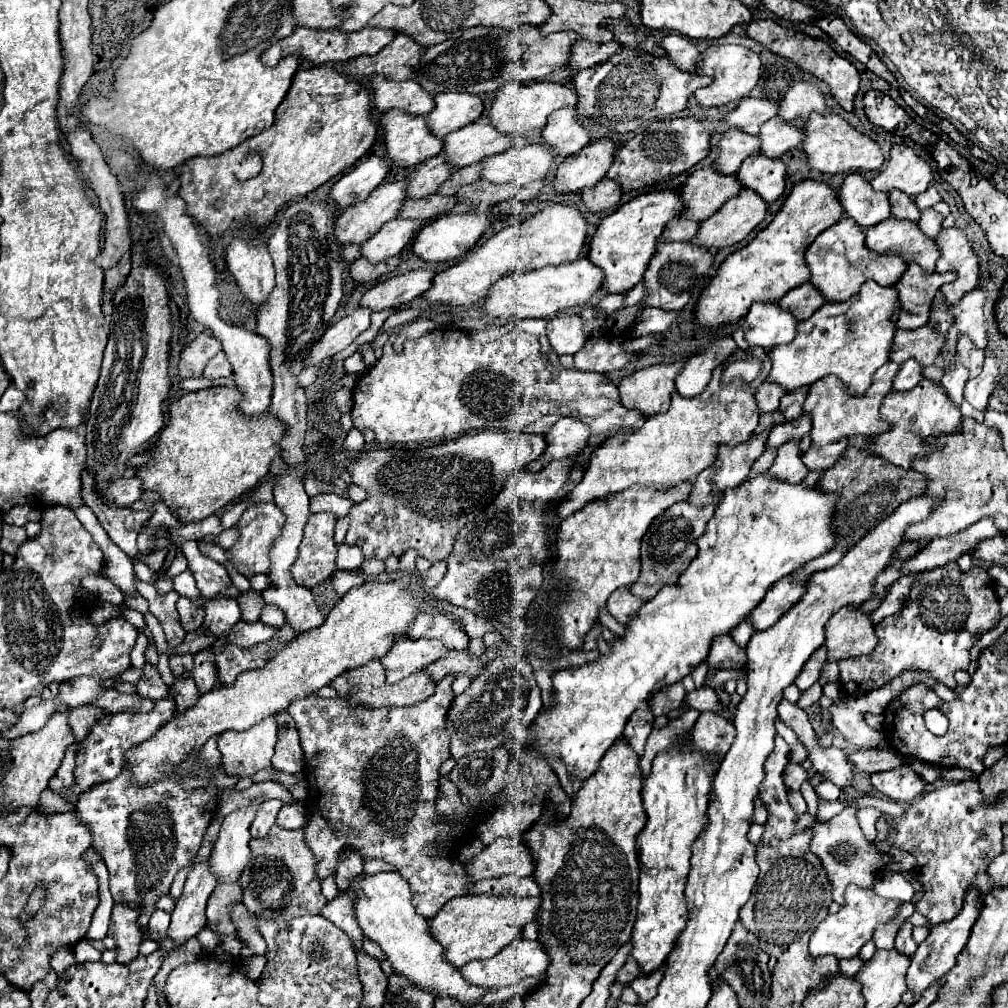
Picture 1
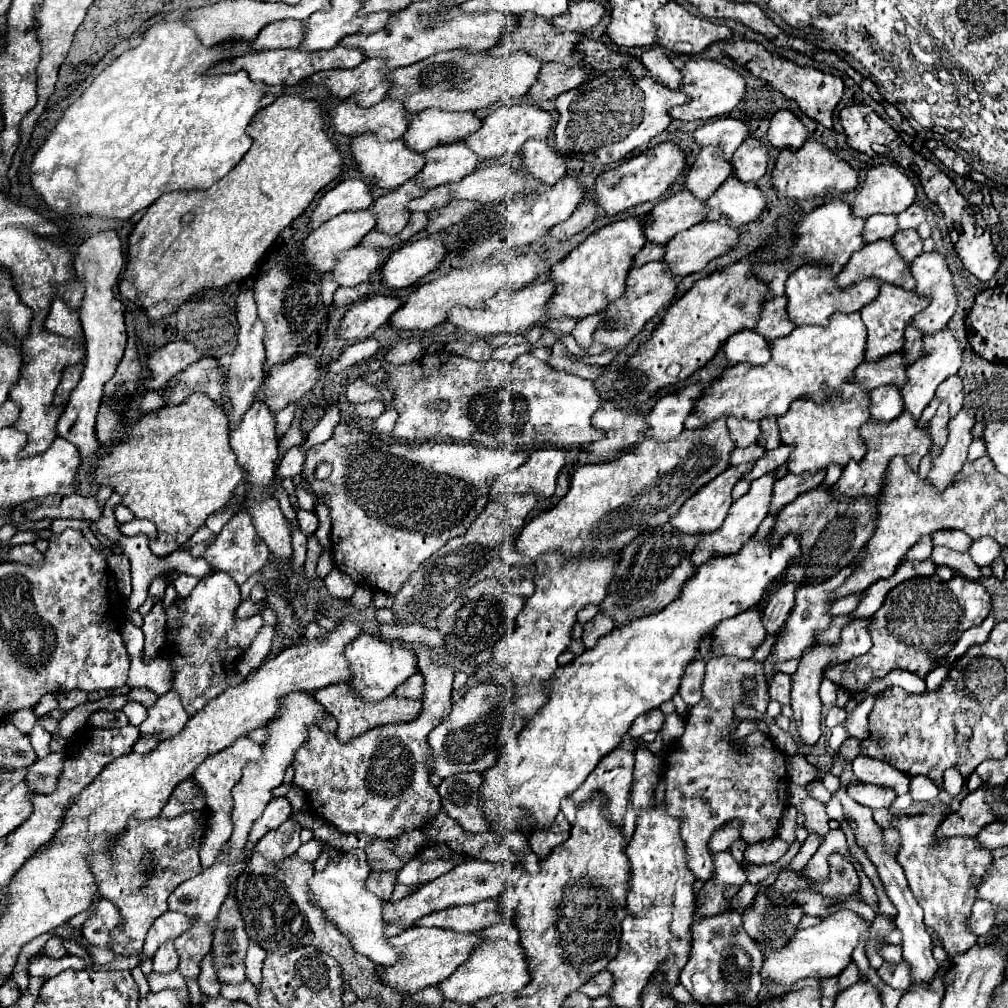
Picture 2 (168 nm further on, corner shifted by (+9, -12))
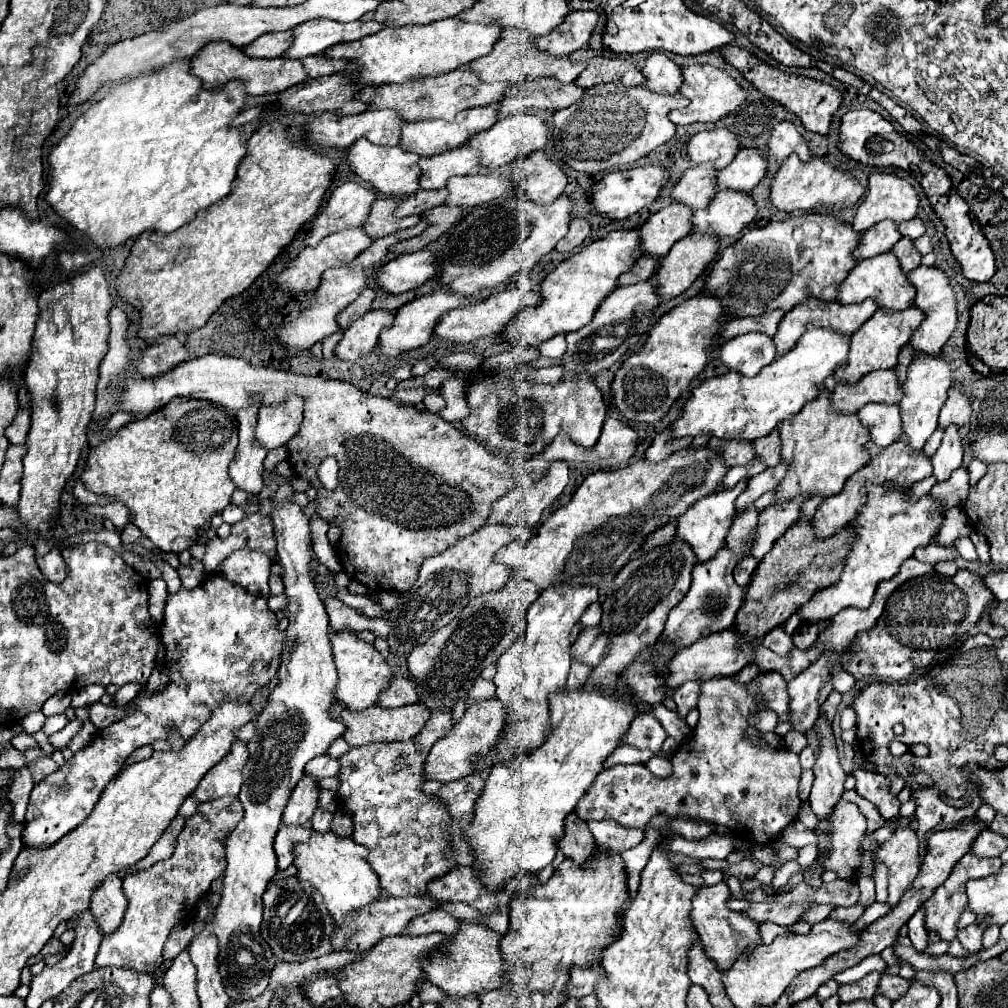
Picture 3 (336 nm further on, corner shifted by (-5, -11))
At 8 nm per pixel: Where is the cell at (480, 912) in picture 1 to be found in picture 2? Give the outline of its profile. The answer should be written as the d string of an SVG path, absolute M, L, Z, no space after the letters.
M413 926L409 930L403 930L401 934L391 938L391 944L397 946L403 954L403 958L395 966L377 966L377 972L381 980L395 990L401 990L405 994L415 994L427 986L439 986L445 978L449 978L469 956L477 946L481 946L485 938L477 932L453 932L449 928L423 928Z

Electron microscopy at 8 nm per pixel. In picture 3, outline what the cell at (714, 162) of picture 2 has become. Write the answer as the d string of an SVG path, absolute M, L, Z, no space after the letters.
M701 163L687 169L677 181L677 185L671 189L673 201L683 203L693 211L707 207L715 193L715 169L711 167L711 163Z

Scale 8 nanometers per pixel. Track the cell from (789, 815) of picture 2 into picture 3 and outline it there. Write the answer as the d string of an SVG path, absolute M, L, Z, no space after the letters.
M807 845L803 849L799 849L799 857L797 857L797 863L799 863L801 870L811 867L813 861L817 857L817 847L815 845Z

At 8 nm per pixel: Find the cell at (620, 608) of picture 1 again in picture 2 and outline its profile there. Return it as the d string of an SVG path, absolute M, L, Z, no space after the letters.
M599 612L593 620L589 620L585 624L585 634L583 634L583 644L587 648L593 648L593 644L597 644L599 638L603 638L605 634L609 634L615 628L615 622L611 616L605 616L603 612Z

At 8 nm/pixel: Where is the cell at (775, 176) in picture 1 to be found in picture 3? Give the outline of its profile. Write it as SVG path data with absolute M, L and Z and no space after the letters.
M719 191L707 209L693 213L695 233L713 233L717 237L731 237L741 233L757 215L751 195L739 191Z

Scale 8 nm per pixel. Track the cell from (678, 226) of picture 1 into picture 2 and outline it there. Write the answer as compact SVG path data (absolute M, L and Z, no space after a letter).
M647 242L643 246L643 250L635 256L635 264L645 264L645 262L651 262L651 260L663 260L663 252L665 252L663 244Z

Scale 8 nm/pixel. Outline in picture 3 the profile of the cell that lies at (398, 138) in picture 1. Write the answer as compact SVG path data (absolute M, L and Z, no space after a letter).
M359 139L355 141L347 153L345 153L345 163L351 167L351 171L365 183L369 183L375 191L391 197L403 197L411 195L419 189L419 177L421 169L417 165L419 155L403 151L401 147L381 147L371 143L369 139Z

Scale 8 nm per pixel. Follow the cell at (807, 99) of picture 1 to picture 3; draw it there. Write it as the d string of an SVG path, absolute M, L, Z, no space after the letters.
M781 121L771 131L771 137L767 141L767 155L775 161L783 161L791 153L797 153L801 161L811 159L809 147L805 139L799 135L799 131L795 129L795 125L791 121Z

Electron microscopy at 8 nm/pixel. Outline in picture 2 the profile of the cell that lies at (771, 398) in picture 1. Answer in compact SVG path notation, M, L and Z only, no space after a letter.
M733 416L727 418L727 428L731 432L731 438L737 446L749 446L755 444L761 432L759 424L753 424L753 420L737 420Z

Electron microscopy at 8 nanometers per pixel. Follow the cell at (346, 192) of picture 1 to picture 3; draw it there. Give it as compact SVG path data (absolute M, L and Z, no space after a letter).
M349 181L337 187L315 215L305 245L317 245L323 237L339 231L341 227L361 227L369 217L369 209L375 197L377 193L361 183Z

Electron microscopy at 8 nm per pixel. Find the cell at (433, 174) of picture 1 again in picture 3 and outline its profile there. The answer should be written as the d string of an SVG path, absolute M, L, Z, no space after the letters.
M377 197L375 203L371 205L371 213L363 225L363 231L367 231L371 239L377 239L377 237L385 237L419 223L419 217L403 217L403 219L393 217L395 207L397 207L395 199Z

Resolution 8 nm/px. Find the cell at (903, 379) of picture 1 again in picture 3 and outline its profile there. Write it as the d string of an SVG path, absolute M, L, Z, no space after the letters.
M869 403L857 411L861 425L869 431L871 441L879 447L887 447L895 443L901 435L901 415L899 405L883 405Z

